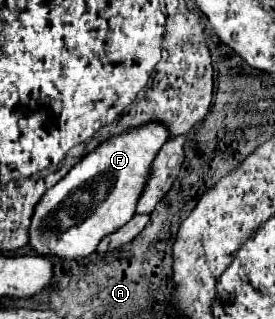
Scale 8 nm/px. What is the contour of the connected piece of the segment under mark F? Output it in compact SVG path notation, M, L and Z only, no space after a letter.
M149 122L141 128L127 130L105 144L101 144L97 150L89 152L81 158L79 164L71 168L71 172L61 178L53 188L49 188L41 202L35 206L33 222L29 226L29 244L35 254L41 256L57 256L61 260L77 260L87 258L93 254L101 242L103 236L113 234L113 230L119 230L123 224L127 224L135 214L137 198L141 196L141 190L149 178L149 168L161 146L167 142L167 128L161 122Z

